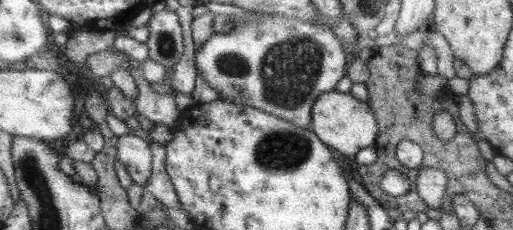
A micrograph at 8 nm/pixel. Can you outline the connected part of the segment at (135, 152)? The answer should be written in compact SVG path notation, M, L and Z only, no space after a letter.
M129 133L118 136L118 140L118 159L123 161L130 172L133 184L140 185L145 190L153 174L154 152L151 145L145 139Z

